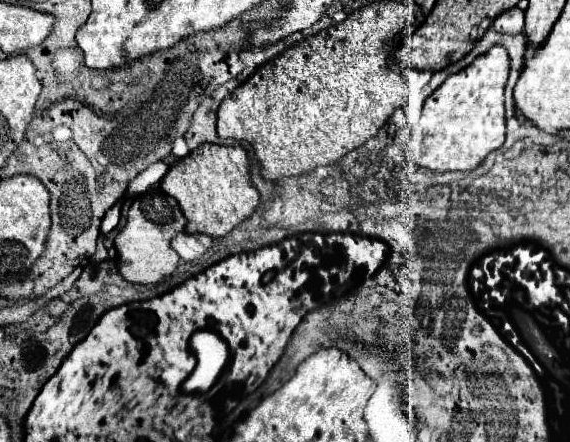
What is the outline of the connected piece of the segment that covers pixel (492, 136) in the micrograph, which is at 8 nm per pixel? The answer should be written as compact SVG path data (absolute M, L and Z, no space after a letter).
M494 44L486 54L476 56L476 60L470 66L462 68L456 74L450 74L442 82L442 86L438 86L424 102L422 118L406 146L406 158L434 172L476 168L486 158L488 152L504 144L504 88L508 74L510 74L510 56L502 44Z

